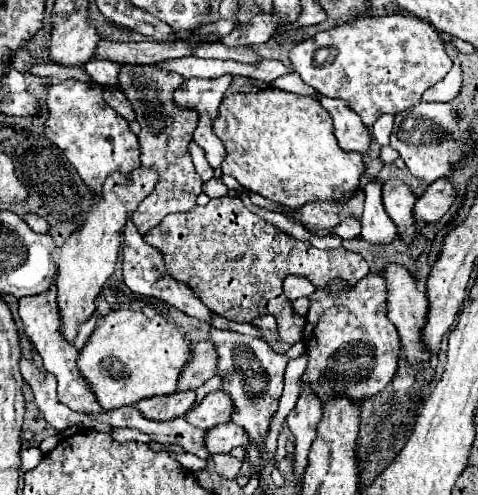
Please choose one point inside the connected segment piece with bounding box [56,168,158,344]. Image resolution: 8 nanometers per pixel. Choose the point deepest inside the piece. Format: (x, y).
(87, 260)

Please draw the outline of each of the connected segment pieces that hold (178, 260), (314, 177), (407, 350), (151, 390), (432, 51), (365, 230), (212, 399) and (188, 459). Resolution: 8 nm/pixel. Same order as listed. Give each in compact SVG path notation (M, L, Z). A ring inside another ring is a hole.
M230 196L212 198L208 206L196 206L190 212L168 214L154 230L144 234L144 240L150 246L164 252L168 272L176 280L186 282L194 290L194 294L214 314L218 314L226 320L232 320L232 322L248 322L248 324L258 316L272 314L278 320L280 338L288 344L296 344L302 340L302 330L306 324L304 318L292 316L292 304L282 292L282 280L288 274L306 276L308 280L312 280L312 284L328 284L334 278L342 278L348 284L356 284L370 272L368 262L360 254L344 250L342 246L334 248L334 250L318 250L318 248L310 246L308 242L298 242L298 240L290 238L288 234L278 232L274 226L270 226L270 232L268 232L268 222L264 222L262 218L252 214L242 204L240 198L230 198Z
M266 88L258 92L234 92L224 96L218 116L212 120L214 134L226 146L226 158L222 162L222 172L234 176L244 188L258 192L260 196L296 208L310 200L342 200L358 190L358 180L364 172L362 154L340 150L330 114L322 104L310 96L298 96L278 88Z
M388 262L384 268L382 268L382 276L386 280L386 288L388 288L388 318L392 320L392 324L398 328L398 334L400 334L400 342L402 342L402 352L406 354L408 362L410 364L416 364L418 360L426 360L428 354L426 354L426 348L420 340L420 330L424 326L424 320L426 320L426 312L428 312L428 300L426 300L426 294L418 290L418 284L416 284L416 278L400 264L394 264L394 262Z
M120 306L100 316L100 322L84 348L78 352L76 366L90 384L98 404L114 410L136 404L142 398L172 394L182 366L190 358L190 344L176 326L168 326L162 316L146 318L142 312Z
M392 14L358 18L336 28L330 34L316 34L316 42L296 44L290 62L294 72L320 94L342 96L368 128L382 114L398 114L418 104L422 94L444 80L452 68L440 34L424 20ZM336 28L340 28L338 38Z
M374 178L364 186L366 202L364 202L364 214L362 214L362 238L366 238L372 244L380 242L392 242L396 238L396 228L390 216L386 216L386 210L382 208L382 180Z
M218 390L208 394L194 408L190 408L190 412L186 412L184 418L196 428L210 430L222 422L230 422L230 414L232 414L232 400L226 392Z
M171 450L168 451L170 456L178 460L178 462L180 462L180 464L182 464L182 466L188 471L196 472L198 470L204 469L206 466L205 460L202 460L188 452L184 454L175 455L175 453L173 453Z

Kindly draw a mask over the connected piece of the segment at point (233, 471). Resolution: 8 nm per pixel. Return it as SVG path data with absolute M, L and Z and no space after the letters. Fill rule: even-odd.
M214 454L212 456L214 464L216 464L216 472L222 476L222 478L236 478L240 466L242 466L242 460L230 456L230 454Z

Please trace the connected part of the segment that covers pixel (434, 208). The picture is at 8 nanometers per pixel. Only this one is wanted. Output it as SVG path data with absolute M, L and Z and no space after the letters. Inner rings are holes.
M448 180L432 182L422 196L414 202L414 220L416 222L438 222L450 208L456 190Z

